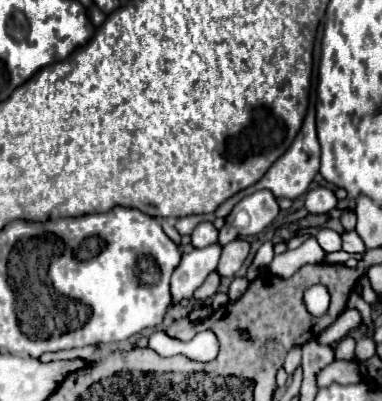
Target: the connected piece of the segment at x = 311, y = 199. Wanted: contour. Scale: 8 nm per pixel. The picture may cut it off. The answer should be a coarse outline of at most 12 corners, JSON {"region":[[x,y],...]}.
{"region":[[314,188],[306,194],[306,210],[326,214],[336,208],[330,188]]}

